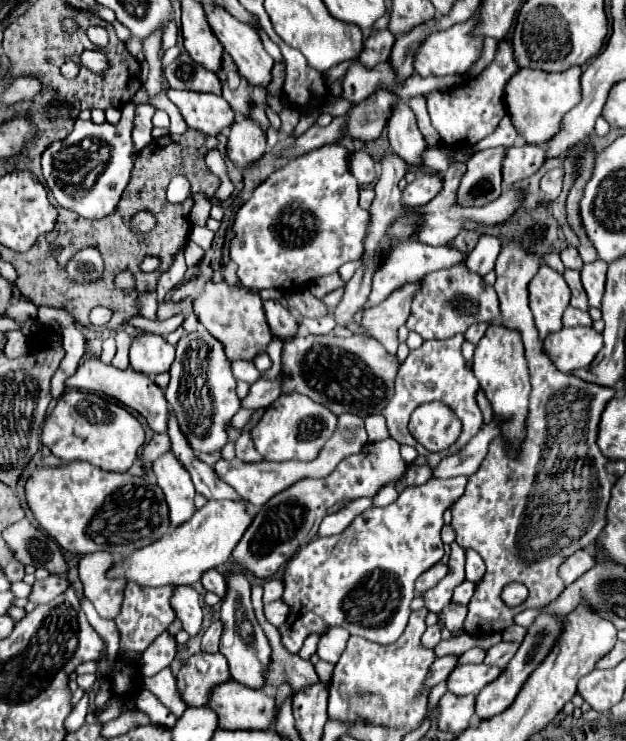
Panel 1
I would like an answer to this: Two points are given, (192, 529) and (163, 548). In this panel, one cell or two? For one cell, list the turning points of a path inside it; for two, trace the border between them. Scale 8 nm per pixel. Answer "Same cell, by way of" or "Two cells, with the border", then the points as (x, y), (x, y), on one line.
Same cell, by way of (177, 541)

